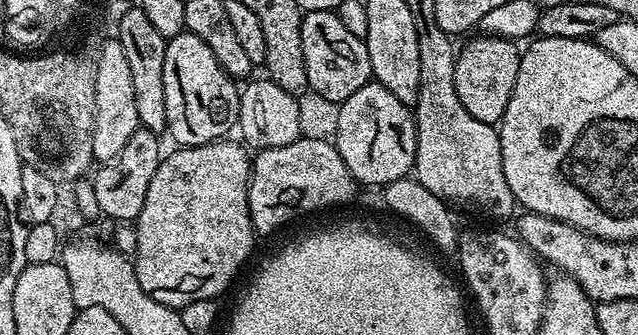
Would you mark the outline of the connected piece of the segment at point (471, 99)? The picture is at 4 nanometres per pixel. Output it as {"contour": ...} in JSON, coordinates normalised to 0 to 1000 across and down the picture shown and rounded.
{"contour":[[[751,101],[730,143],[716,155],[713,182],[715,278],[727,322],[749,361],[785,370],[790,325],[796,325],[796,290],[803,290],[803,254],[809,254],[809,218],[815,206],[815,140],[810,125],[785,116],[781,104]]]}

